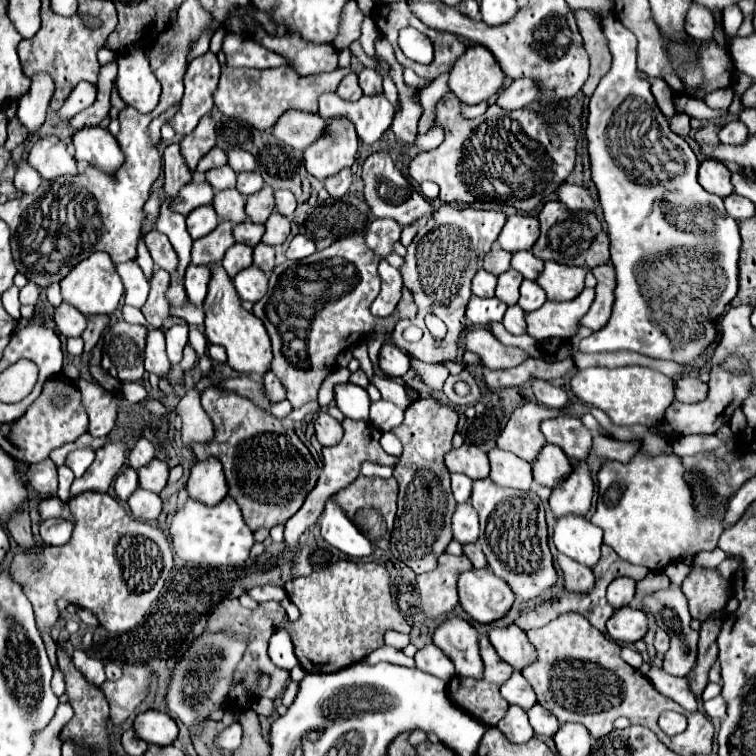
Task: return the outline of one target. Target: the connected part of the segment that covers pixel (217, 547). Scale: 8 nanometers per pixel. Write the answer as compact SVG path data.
M227 496L217 506L205 506L199 500L189 498L181 510L175 512L169 538L175 554L187 565L211 568L242 566L249 558L253 546L253 532L241 518L237 502Z

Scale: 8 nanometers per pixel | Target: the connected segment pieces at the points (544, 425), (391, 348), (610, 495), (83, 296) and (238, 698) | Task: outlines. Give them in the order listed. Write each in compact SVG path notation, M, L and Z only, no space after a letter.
M551 418L541 422L541 432L549 444L559 446L571 460L585 460L593 434L577 418Z
M383 344L379 350L379 368L387 376L403 376L409 370L409 356L403 354L395 344Z
M635 454L629 464L605 462L597 474L597 482L599 482L599 500L597 500L597 510L591 516L591 522L603 530L603 542L611 546L619 554L619 558L631 564L645 566L651 572L661 572L667 564L679 560L683 552L697 554L701 550L717 548L719 536L723 532L721 520L727 506L721 508L719 516L697 520L689 486L683 480L683 466L679 456L663 454L657 458L649 458L643 454Z
M95 252L93 256L85 258L59 284L61 284L63 300L73 304L85 316L89 316L89 314L111 314L117 308L117 304L125 292L123 282L119 278L119 274L115 272L115 264L111 262L111 258L105 252Z
M227 598L227 600L223 600L223 602L215 608L215 612L211 614L211 618L207 620L207 628L209 628L211 632L225 630L225 632L229 632L229 634L239 634L239 636L243 636L243 638L247 640L247 652L245 652L241 664L239 664L237 670L235 670L235 680L233 680L233 686L231 686L231 692L229 692L229 708L233 708L233 704L239 706L239 704L243 704L245 700L251 700L251 696L253 696L253 694L251 694L253 676L255 676L257 670L263 670L263 672L267 672L267 674L271 676L271 686L269 686L261 696L271 698L271 700L279 700L279 698L281 698L281 694L283 694L283 690L285 690L285 686L287 686L287 682L289 682L289 672L283 670L283 668L279 668L279 666L275 666L275 664L271 662L271 658L269 658L269 654L267 654L267 644L269 644L271 634L273 634L277 628L281 628L283 620L285 620L285 608L283 608L279 602L263 602L263 604L259 604L257 608L249 610L249 608L243 608L243 606L241 606L239 598Z

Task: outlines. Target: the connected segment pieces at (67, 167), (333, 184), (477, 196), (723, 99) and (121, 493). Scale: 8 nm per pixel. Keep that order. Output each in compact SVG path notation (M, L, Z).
M57 136L39 138L29 150L29 164L45 180L77 174L75 158L67 152L65 144Z
M341 170L337 176L325 180L325 188L331 198L343 198L351 186L351 170Z
M447 92L437 102L435 126L441 126L445 130L445 140L439 148L419 154L409 162L409 178L415 184L421 184L423 180L439 184L439 200L443 204L473 206L481 202L497 202L501 206L511 206L521 212L531 212L537 208L537 204L555 194L555 190L565 182L575 166L575 136L569 132L567 122L559 120L547 124L543 116L535 110L509 112L493 104L483 116L469 120L461 114L461 102L457 100L457 96L453 92Z
M733 88L713 90L713 92L709 92L709 96L705 96L703 100L705 100L705 104L707 104L709 108L715 108L715 110L725 108L725 110L727 110L729 104L731 104L731 100L733 100Z
M125 466L121 472L119 472L119 476L115 478L115 492L117 492L117 496L121 498L121 500L127 500L133 492L135 492L135 488L139 486L139 482L137 482L137 472L133 470L133 468L129 468L129 466Z

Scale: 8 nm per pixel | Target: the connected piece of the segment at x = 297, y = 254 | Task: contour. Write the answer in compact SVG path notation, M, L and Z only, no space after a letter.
M297 234L297 236L291 240L285 256L287 256L289 260L303 260L303 258L307 258L307 256L313 254L313 252L315 252L313 240L305 238L303 234Z

